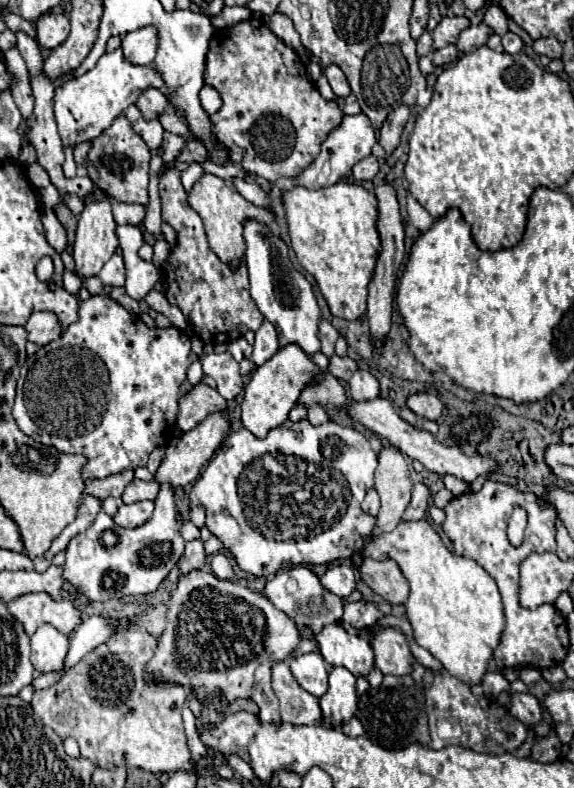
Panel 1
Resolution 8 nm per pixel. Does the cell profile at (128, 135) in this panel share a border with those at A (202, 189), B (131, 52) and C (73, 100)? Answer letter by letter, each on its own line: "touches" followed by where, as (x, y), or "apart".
A: apart
B: apart
C: touches (107, 127)

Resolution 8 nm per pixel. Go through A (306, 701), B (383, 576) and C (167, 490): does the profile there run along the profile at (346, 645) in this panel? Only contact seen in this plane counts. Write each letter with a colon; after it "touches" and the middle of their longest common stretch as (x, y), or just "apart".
A: apart
B: apart
C: apart

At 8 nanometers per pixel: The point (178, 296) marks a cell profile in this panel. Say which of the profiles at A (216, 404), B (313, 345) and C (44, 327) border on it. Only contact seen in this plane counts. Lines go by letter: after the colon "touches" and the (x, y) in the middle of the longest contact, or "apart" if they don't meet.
A: apart
B: touches (249, 291)
C: apart

